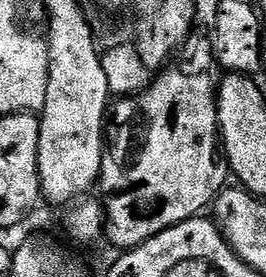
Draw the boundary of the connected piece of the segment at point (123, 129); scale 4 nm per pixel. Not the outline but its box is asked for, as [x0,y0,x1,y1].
[99,63,229,249]

